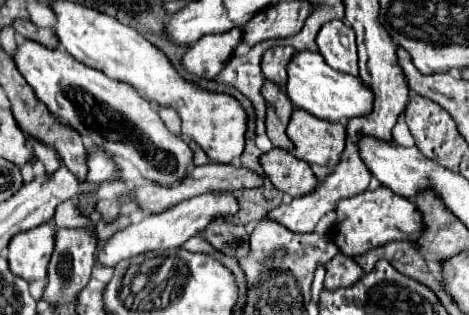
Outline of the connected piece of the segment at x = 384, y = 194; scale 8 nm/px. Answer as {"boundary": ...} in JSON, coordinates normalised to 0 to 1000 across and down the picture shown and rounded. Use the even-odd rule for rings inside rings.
{"boundary":[[[808,590],[804,603],[778,603],[753,629],[727,635],[719,667],[714,717],[714,775],[736,813],[770,813],[800,781],[817,781],[834,762],[872,762],[889,768],[906,737],[906,692],[885,648],[859,622],[846,622],[838,603]]]}

